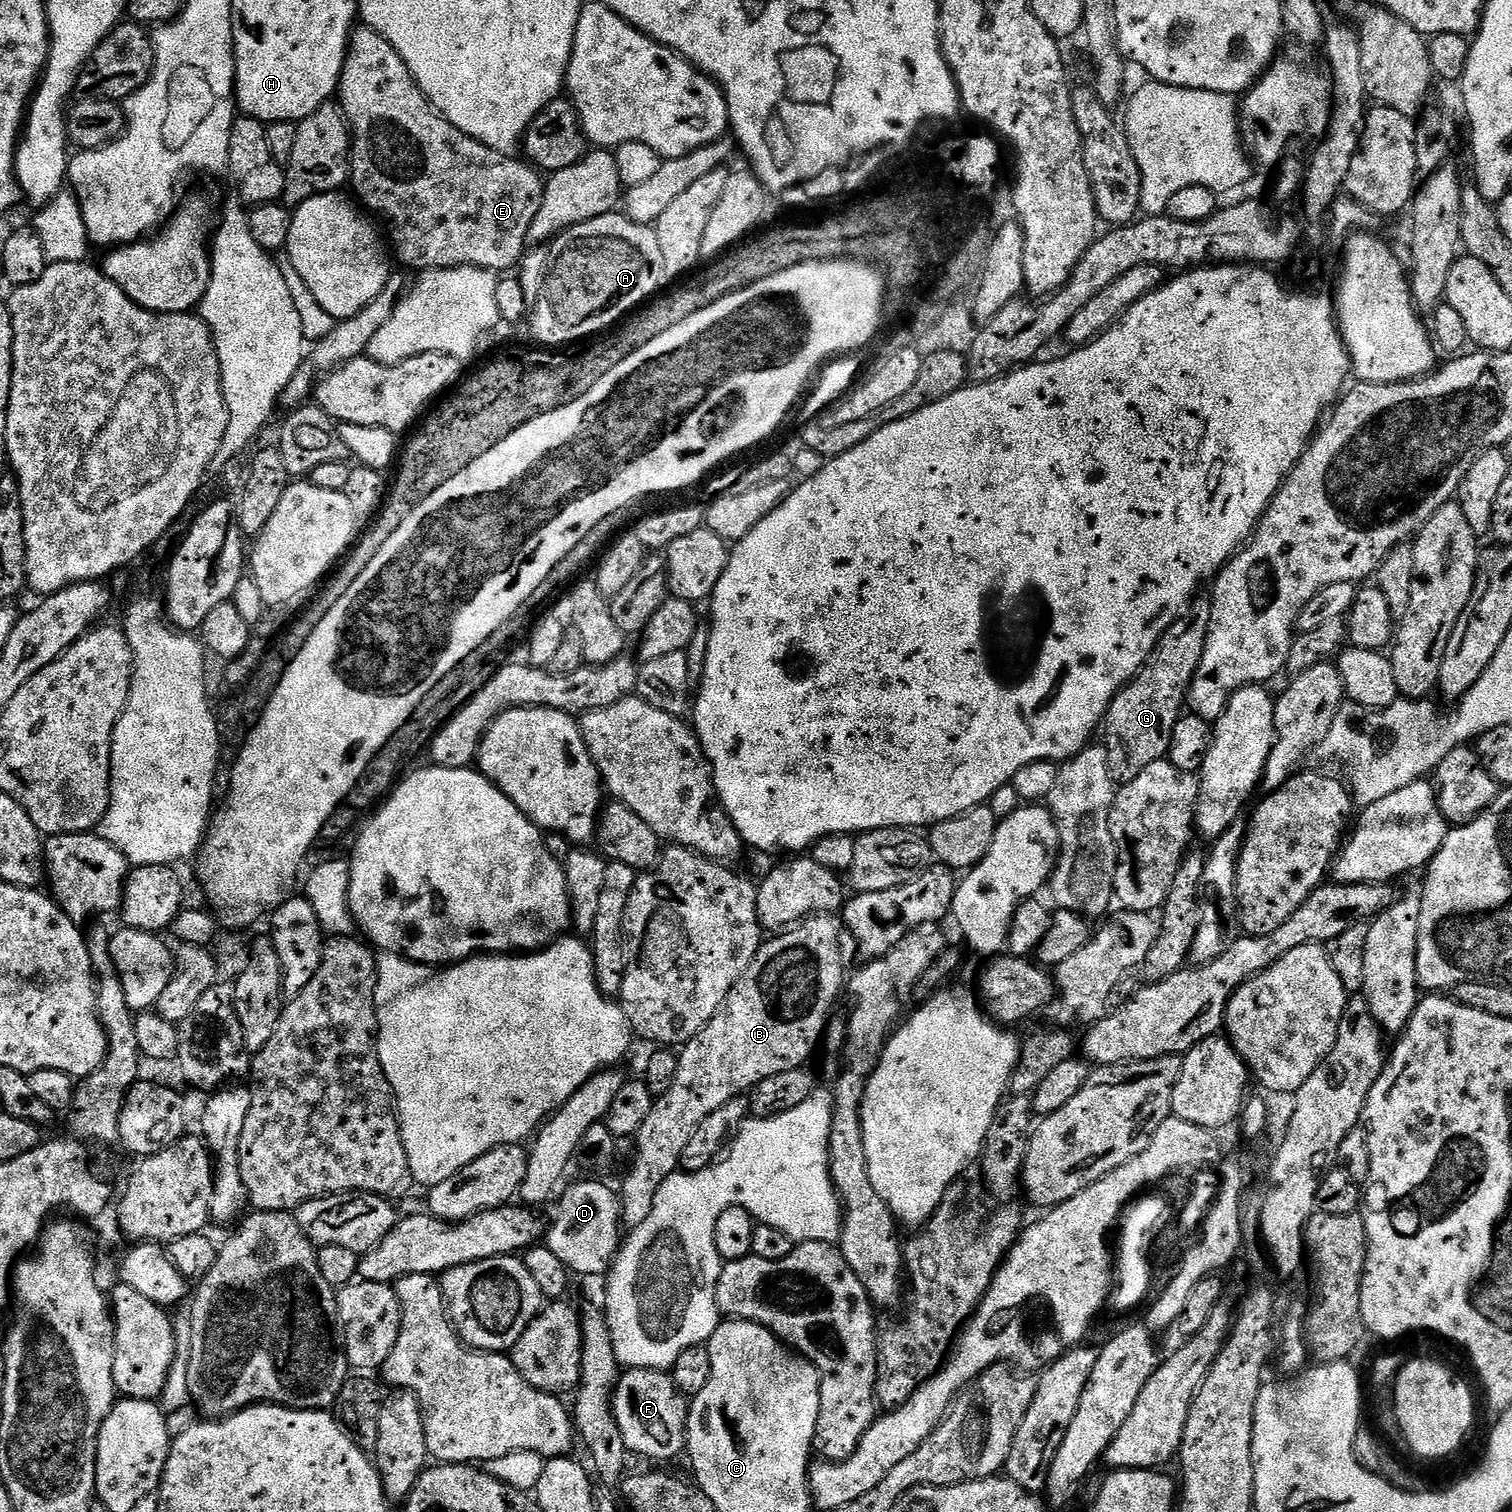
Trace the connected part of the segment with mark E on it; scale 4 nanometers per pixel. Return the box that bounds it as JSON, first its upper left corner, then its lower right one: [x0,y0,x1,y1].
[338,26,545,274]

